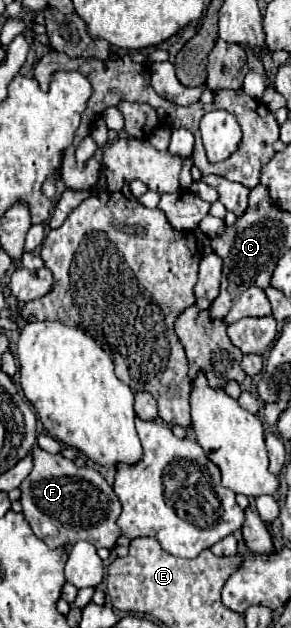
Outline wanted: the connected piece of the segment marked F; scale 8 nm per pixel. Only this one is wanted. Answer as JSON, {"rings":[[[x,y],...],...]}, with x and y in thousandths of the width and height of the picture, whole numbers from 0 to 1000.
{"rings":[[[117,712],[117,747],[76,766],[76,817],[103,833],[124,855],[158,861],[172,874],[254,868],[289,858],[323,871],[385,874],[405,852],[419,849],[399,836],[412,823],[419,804],[392,785],[392,779],[364,769],[364,763],[309,744],[268,744],[254,734],[179,725]]]}

